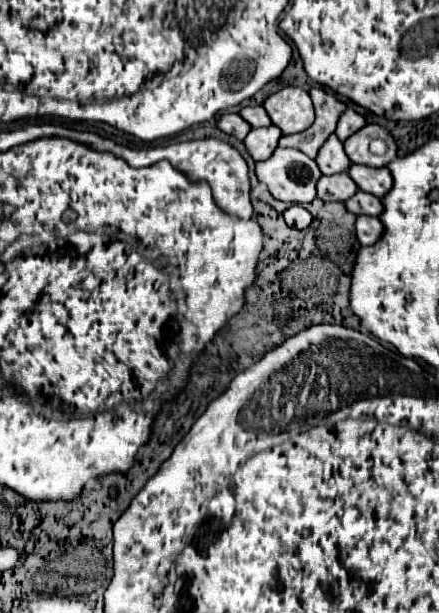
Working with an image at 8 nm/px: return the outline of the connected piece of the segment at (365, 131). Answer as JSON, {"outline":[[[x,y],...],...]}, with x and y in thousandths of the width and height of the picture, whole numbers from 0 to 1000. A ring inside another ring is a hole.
{"outline":[[[829,204],[815,210],[815,217],[797,220],[784,230],[784,246],[802,266],[838,269],[838,272],[879,272],[888,263],[902,259],[902,233],[884,214],[875,214],[866,204]],[[847,227],[870,227],[884,237],[884,246],[875,253],[843,250],[838,237]]]}

